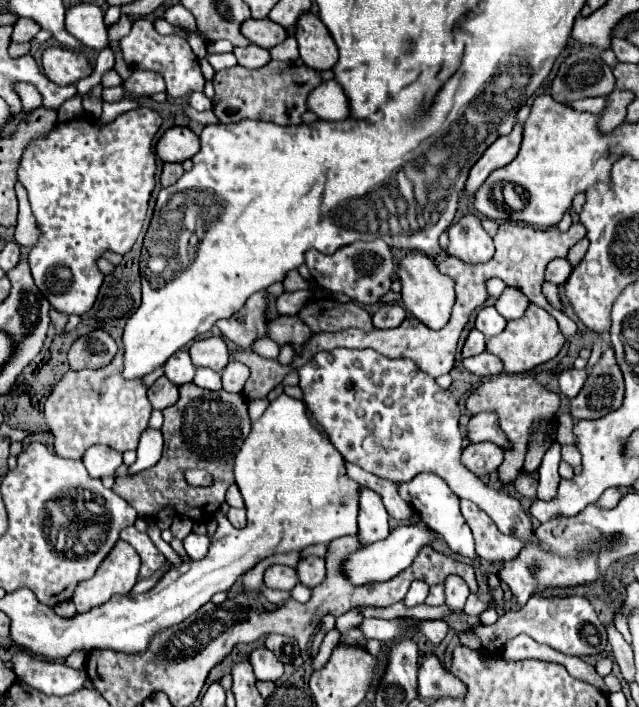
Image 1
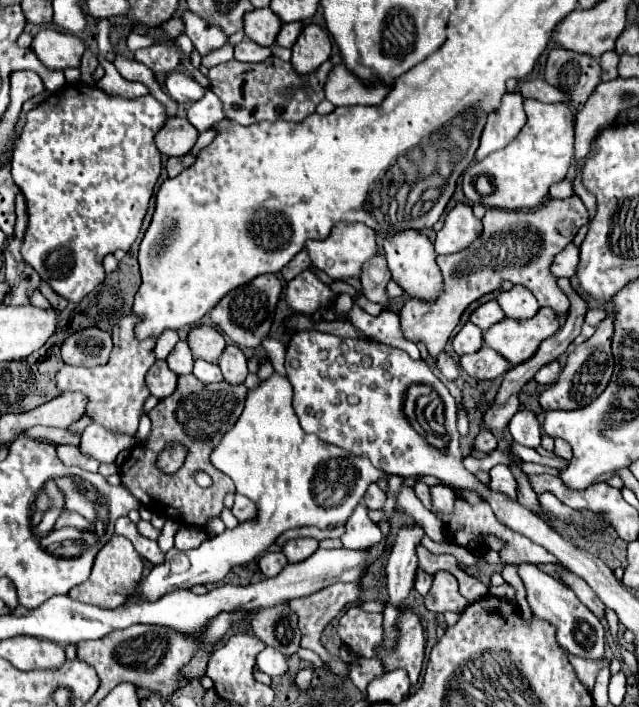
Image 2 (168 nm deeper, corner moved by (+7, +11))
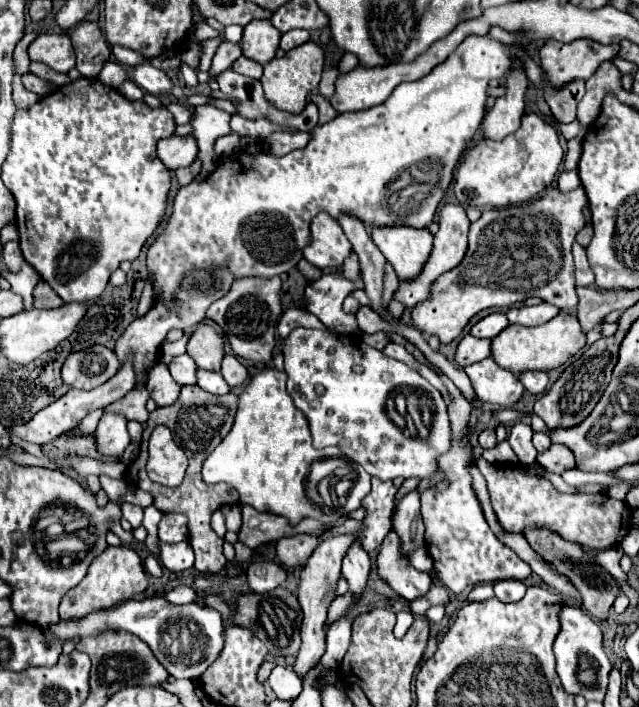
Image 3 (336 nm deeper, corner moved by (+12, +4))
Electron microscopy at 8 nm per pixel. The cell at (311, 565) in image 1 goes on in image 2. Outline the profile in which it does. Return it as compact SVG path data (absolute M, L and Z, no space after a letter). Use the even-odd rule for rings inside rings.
M293 539L293 541L287 541L287 543L283 545L283 553L287 555L289 563L305 561L305 559L311 557L317 549L319 549L319 541L317 541L317 539Z

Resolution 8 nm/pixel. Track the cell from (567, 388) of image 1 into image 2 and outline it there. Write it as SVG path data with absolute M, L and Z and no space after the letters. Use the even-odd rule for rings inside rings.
M551 361L549 365L545 365L545 367L541 367L541 369L537 371L535 379L537 379L541 385L553 385L553 383L557 381L559 373L561 373L559 361Z

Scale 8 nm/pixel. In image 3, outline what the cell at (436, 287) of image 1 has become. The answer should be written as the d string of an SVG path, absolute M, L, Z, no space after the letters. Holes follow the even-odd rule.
M378 226L372 228L372 240L394 266L400 280L416 276L432 250L432 234L428 228L418 230L412 226Z

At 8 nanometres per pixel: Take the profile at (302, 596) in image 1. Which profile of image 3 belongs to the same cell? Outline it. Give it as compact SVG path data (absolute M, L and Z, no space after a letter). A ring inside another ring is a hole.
M158 596L144 600L128 600L120 606L94 612L84 620L66 620L66 622L60 620L60 624L42 630L44 634L50 634L50 638L56 640L76 640L84 636L96 636L106 628L120 628L144 640L170 676L198 680L204 674L204 668L208 668L222 652L218 622L220 622L220 614L214 608L200 608L198 604L174 606L166 602L164 596Z

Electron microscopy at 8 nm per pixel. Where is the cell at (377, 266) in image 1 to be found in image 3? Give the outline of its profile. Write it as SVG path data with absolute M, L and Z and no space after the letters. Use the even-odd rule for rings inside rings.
M318 212L310 222L310 244L302 250L304 258L322 270L340 270L344 258L352 252L338 220Z

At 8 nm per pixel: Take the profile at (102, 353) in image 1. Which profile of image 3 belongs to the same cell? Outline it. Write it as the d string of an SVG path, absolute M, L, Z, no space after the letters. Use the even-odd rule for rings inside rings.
M96 346L96 352L74 352L62 366L64 384L80 390L92 390L110 380L120 370L116 354L104 346Z

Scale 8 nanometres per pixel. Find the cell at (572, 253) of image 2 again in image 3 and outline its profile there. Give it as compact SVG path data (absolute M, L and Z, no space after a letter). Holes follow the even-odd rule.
M574 242L572 252L574 252L576 282L578 282L578 286L592 286L592 284L594 284L594 272L592 272L592 268L590 268L590 264L588 264L586 248L584 248L584 246L580 246L578 242Z

